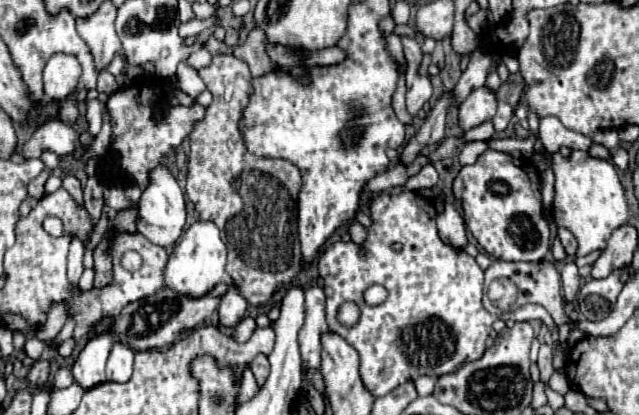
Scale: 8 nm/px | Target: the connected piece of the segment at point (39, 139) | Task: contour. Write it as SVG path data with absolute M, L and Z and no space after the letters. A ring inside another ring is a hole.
M48 117L44 123L38 125L34 135L26 141L24 157L40 159L44 151L52 151L58 157L72 155L78 149L78 137L80 131L76 129L76 123L64 123L60 119Z

